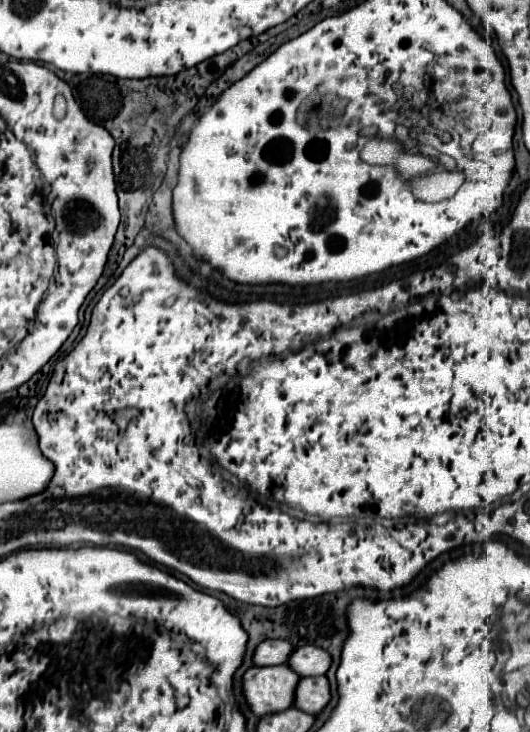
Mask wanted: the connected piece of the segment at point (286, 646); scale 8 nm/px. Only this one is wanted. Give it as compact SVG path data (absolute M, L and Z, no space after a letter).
M263 640L253 652L253 664L255 666L285 664L291 650L293 650L293 646L285 640Z

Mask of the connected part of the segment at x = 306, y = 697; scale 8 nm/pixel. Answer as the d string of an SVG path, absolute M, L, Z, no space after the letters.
M313 676L313 678L301 678L299 686L295 690L295 708L307 712L307 714L319 714L327 702L329 702L329 682L327 676Z

